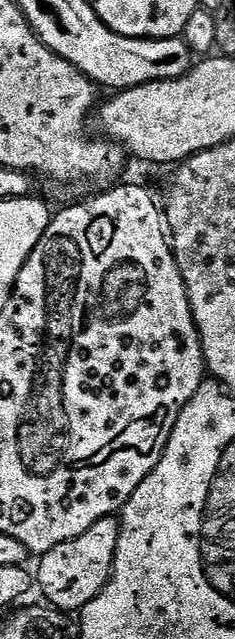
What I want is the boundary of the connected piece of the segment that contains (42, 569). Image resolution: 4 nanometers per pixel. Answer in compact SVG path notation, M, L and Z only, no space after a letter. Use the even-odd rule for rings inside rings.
M116 516L104 517L99 519L99 523L95 523L95 527L87 527L87 531L83 535L79 535L67 543L59 543L59 547L51 547L51 551L40 554L38 561L41 562L37 565L37 573L35 569L36 588L37 585L41 588L42 595L55 608L62 609L65 613L73 613L73 615L80 614L81 610L87 607L87 603L91 603L91 599L95 599L95 595L99 595L99 591L103 591L103 587L109 581L119 529L119 521Z

